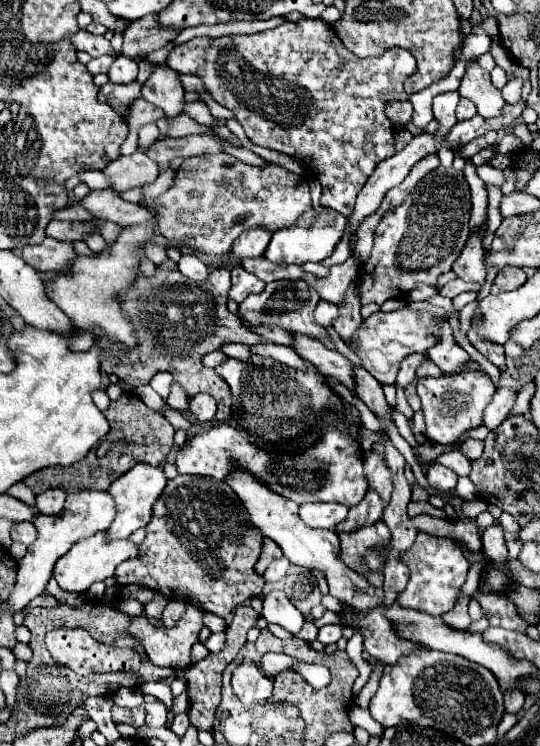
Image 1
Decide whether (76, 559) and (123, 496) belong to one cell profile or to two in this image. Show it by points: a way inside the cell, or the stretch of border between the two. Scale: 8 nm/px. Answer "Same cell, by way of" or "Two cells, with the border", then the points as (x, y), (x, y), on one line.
Two cells, with the border (105, 532), (105, 536), (108, 541), (127, 539)

